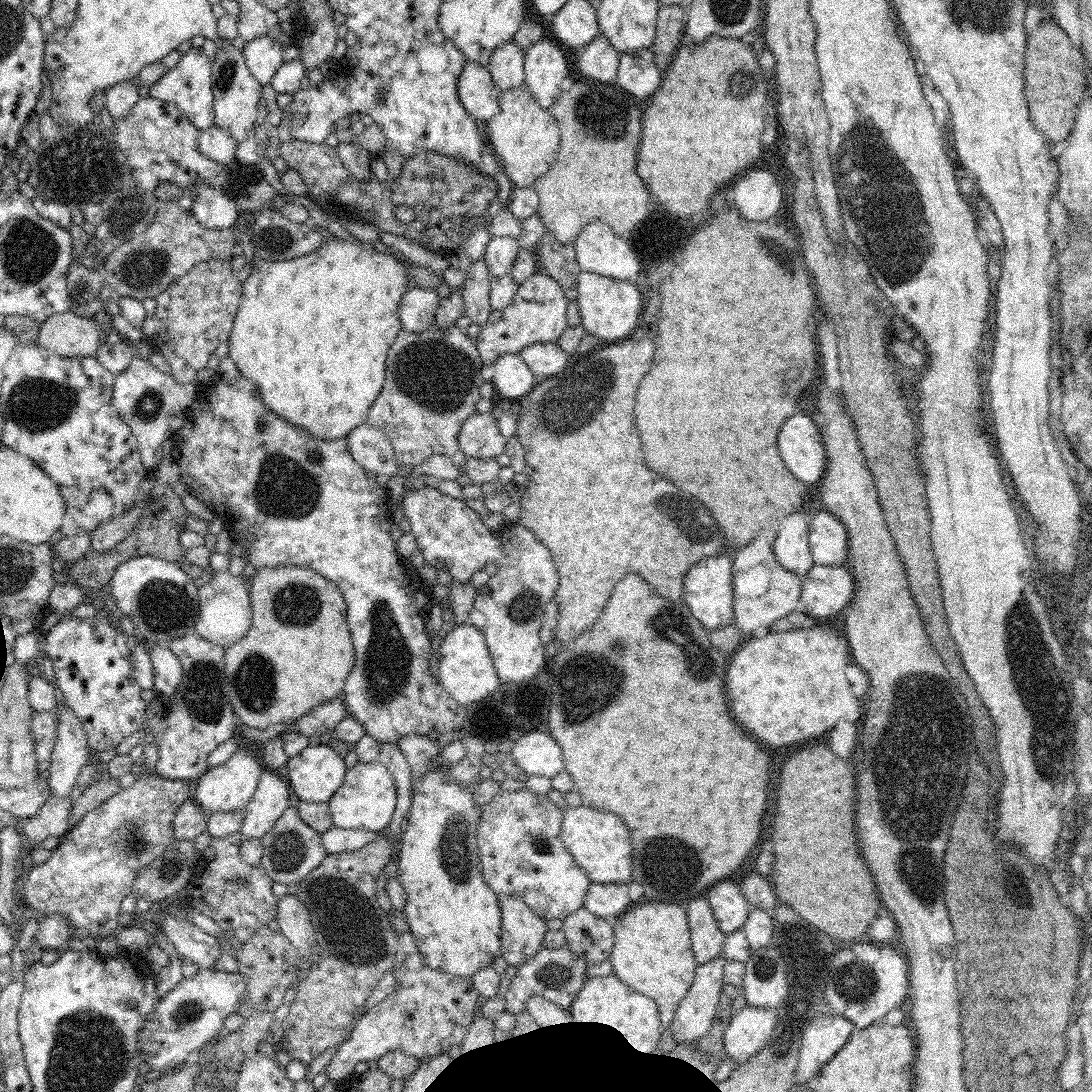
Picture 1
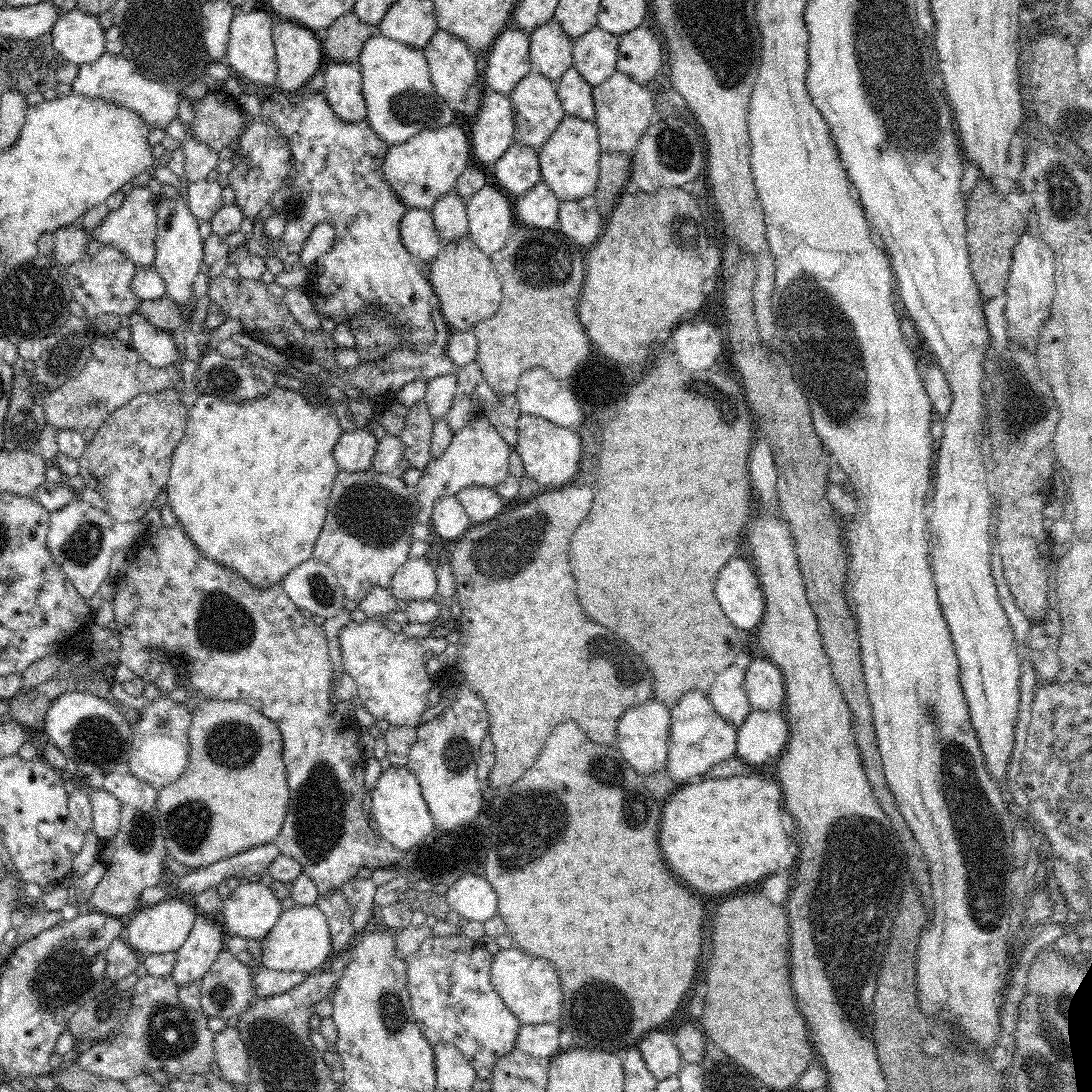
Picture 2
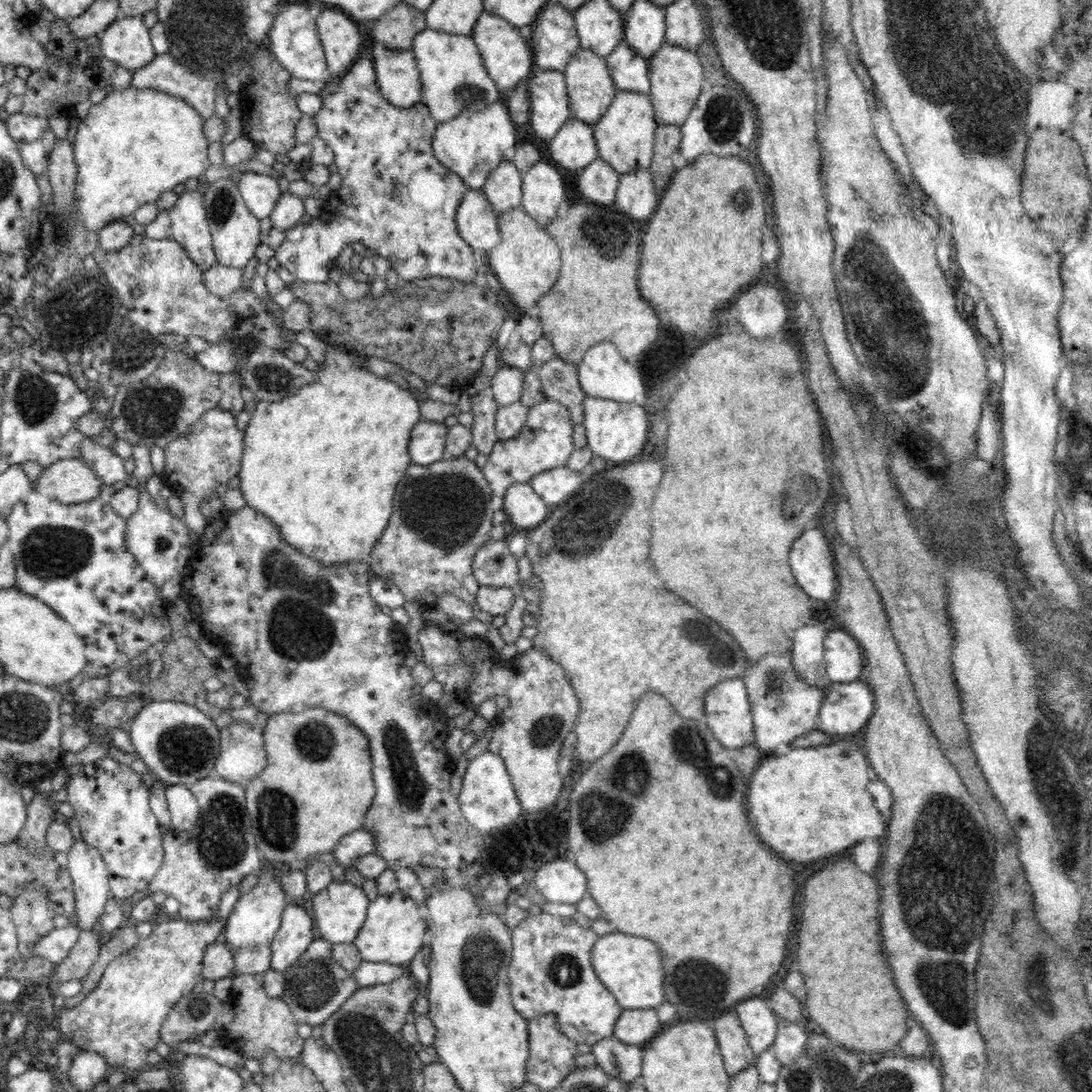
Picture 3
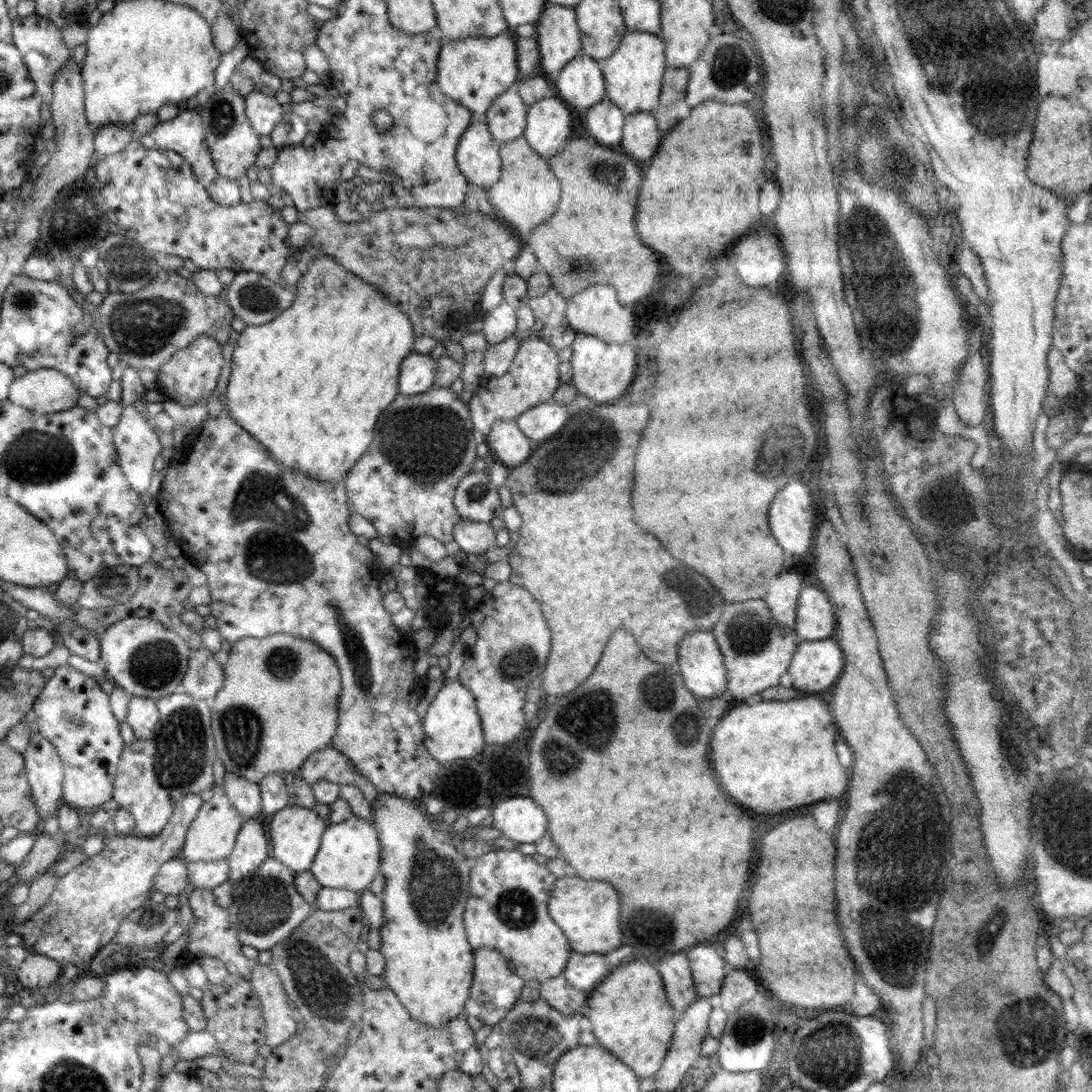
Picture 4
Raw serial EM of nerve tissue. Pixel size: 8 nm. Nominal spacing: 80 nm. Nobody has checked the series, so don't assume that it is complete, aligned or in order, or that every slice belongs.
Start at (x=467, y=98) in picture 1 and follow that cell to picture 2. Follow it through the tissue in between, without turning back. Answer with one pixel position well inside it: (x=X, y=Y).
(x=417, y=232)

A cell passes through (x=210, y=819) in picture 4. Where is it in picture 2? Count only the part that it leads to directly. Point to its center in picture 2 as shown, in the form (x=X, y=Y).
(x=157, y=929)

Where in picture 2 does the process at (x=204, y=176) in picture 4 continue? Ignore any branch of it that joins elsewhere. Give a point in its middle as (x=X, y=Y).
(x=132, y=227)

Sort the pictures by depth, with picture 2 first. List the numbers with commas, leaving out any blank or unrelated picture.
2, 1, 3, 4

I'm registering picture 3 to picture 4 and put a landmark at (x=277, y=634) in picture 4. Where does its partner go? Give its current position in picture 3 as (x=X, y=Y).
(x=311, y=710)

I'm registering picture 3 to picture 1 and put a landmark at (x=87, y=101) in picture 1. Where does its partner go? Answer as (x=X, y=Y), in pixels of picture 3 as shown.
(x=82, y=248)

